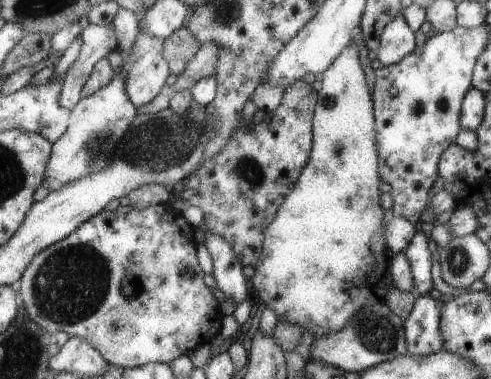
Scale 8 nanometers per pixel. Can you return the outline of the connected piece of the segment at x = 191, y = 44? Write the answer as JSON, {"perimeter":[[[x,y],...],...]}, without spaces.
{"perimeter":[[[185,24],[175,29],[164,38],[162,57],[168,64],[168,72],[178,75],[182,72],[187,61],[198,52],[200,44],[191,36]]]}

